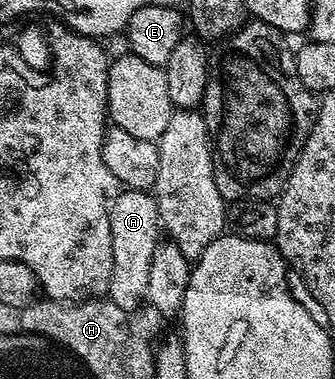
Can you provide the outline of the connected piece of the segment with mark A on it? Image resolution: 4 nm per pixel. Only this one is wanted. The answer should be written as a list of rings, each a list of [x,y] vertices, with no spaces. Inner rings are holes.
[[[139,188],[122,190],[111,206],[109,217],[113,269],[108,299],[125,313],[132,314],[146,303],[147,278],[151,278],[151,258],[155,258],[155,250],[163,236],[157,197]]]

